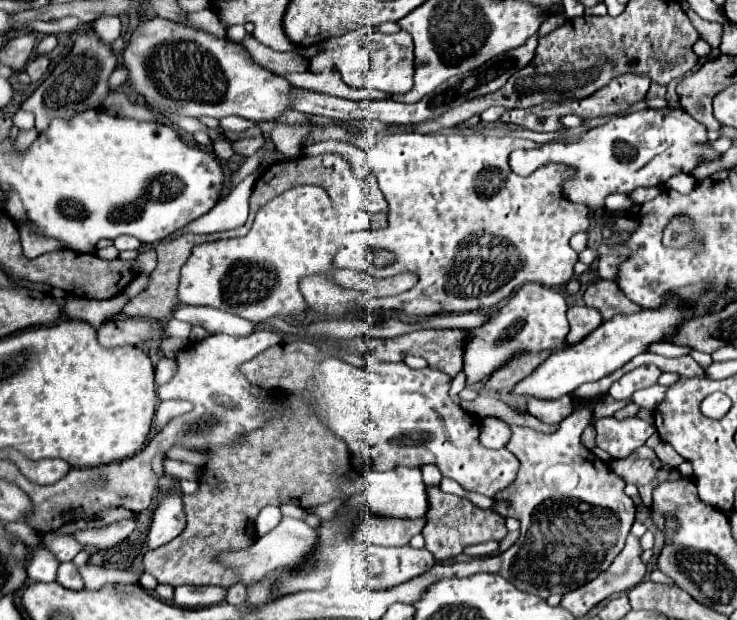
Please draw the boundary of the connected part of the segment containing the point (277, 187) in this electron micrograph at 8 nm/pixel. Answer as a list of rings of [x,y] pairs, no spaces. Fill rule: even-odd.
[[[322,154],[322,156],[304,156],[304,158],[298,158],[298,160],[288,160],[288,162],[276,162],[272,164],[254,184],[254,192],[250,196],[250,213],[246,224],[243,229],[233,231],[231,237],[238,237],[246,235],[251,226],[256,212],[260,206],[264,206],[270,198],[276,198],[278,194],[282,194],[284,190],[288,188],[294,188],[294,186],[302,186],[302,184],[316,184],[316,186],[322,186],[322,188],[330,188],[334,186],[336,182],[342,182],[342,180],[350,180],[352,178],[352,170],[348,166],[348,162],[338,156],[338,154]],[[238,233],[238,234],[237,234]]]

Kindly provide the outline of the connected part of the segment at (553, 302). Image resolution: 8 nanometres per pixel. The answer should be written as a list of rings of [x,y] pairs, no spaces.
[[[530,282],[524,284],[514,292],[510,302],[498,310],[498,314],[484,326],[474,328],[474,338],[466,344],[464,352],[464,374],[468,384],[476,384],[488,378],[494,370],[506,364],[516,352],[530,350],[540,352],[546,348],[562,350],[564,338],[568,334],[568,320],[566,320],[566,300],[560,292],[546,288],[542,284]]]

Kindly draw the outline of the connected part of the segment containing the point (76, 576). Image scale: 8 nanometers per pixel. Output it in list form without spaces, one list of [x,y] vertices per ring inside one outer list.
[[[72,562],[60,564],[60,568],[58,568],[58,580],[56,582],[62,584],[64,588],[70,588],[70,590],[82,590],[84,588],[82,576],[80,576],[78,568]]]

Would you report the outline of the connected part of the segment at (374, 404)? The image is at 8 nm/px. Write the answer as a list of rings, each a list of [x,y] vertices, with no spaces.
[[[324,358],[314,370],[312,386],[316,392],[320,390],[322,396],[322,402],[316,400],[316,414],[320,420],[348,444],[352,454],[370,454],[374,470],[392,470],[396,466],[422,468],[434,464],[442,476],[456,480],[462,488],[492,498],[516,480],[518,458],[510,452],[488,450],[480,444],[478,420],[453,403],[449,397],[451,382],[452,379],[440,371],[412,370],[404,362],[372,362],[366,368],[358,368],[338,358]]]

